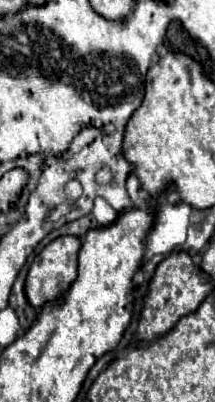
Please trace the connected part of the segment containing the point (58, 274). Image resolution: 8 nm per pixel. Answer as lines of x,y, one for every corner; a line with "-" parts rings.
62,235
48,243
30,265
28,277
26,277
26,297
34,307
42,307
44,303
60,297
68,285
76,279
78,269
78,251
80,251
80,239
76,235

